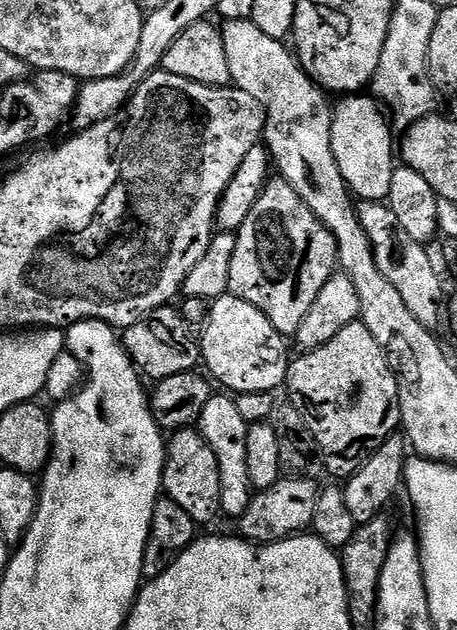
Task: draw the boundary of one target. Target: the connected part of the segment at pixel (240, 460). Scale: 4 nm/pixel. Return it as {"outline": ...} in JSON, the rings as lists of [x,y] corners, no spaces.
{"outline":[[[227,392],[212,393],[209,404],[201,411],[197,429],[213,448],[213,456],[217,456],[217,468],[221,472],[221,504],[220,511],[228,514],[231,520],[237,520],[249,508],[253,497],[253,487],[249,480],[249,463],[247,461],[245,440],[249,436],[249,424],[241,416],[235,398]]]}

